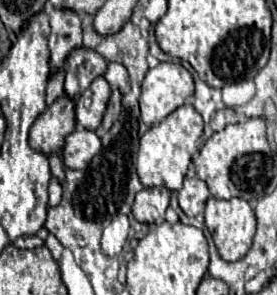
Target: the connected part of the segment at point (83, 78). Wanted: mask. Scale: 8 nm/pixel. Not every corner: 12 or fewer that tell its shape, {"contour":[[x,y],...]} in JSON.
{"contour":[[85,47],[73,49],[65,67],[67,95],[79,97],[107,63]]}

